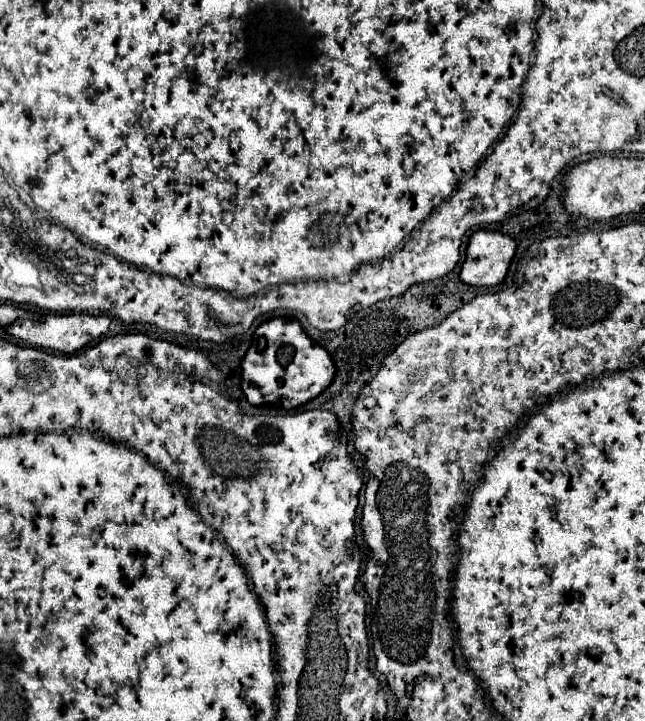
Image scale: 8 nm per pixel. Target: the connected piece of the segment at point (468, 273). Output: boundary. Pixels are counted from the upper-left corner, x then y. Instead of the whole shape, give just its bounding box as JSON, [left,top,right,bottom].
[460,230,516,286]

